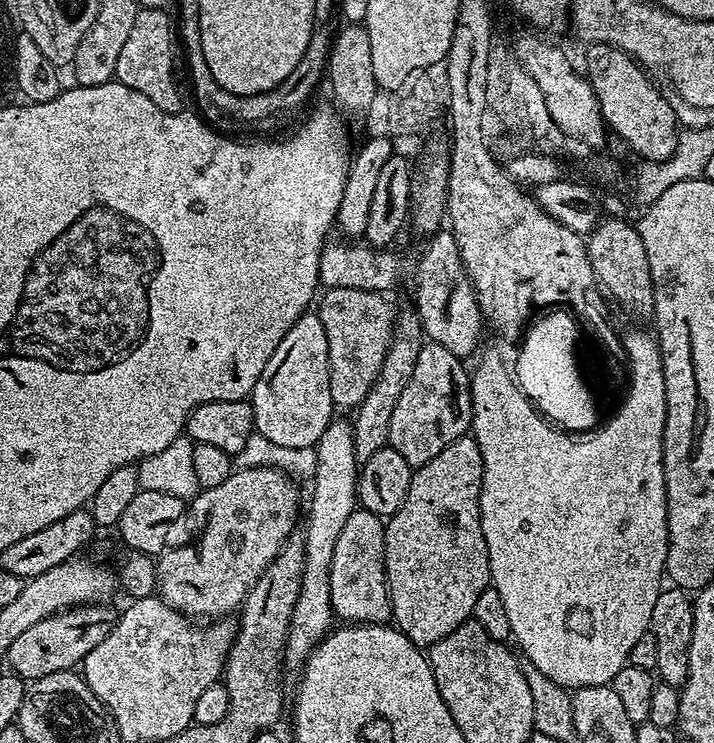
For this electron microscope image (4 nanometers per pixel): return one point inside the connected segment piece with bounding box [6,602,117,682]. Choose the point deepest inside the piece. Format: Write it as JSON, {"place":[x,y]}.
{"place":[60,643]}

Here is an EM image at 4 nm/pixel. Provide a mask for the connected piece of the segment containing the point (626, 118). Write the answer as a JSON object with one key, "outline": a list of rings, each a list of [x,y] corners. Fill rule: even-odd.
{"outline":[[[589,43],[585,48],[588,49],[584,52],[583,71],[598,98],[605,125],[611,131],[613,128],[641,156],[641,161],[655,162],[670,158],[678,133],[676,112],[668,105],[667,98],[651,84],[653,81],[649,73],[615,44]]]}

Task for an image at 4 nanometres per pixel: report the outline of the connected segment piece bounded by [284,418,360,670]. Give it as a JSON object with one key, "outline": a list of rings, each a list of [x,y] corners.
{"outline":[[[333,419],[332,423],[322,430],[322,438],[318,438],[315,450],[317,452],[317,470],[310,479],[312,485],[312,501],[307,501],[306,516],[308,512],[308,526],[302,530],[304,537],[304,553],[306,562],[302,570],[302,586],[298,590],[298,602],[294,602],[294,614],[290,618],[290,630],[286,638],[286,650],[284,651],[284,663],[289,669],[303,669],[308,661],[308,655],[316,649],[317,644],[328,635],[334,624],[334,613],[330,602],[330,562],[334,562],[334,546],[338,546],[338,537],[342,535],[342,529],[346,526],[350,514],[358,507],[356,495],[356,479],[360,477],[360,464],[356,459],[354,450],[354,434],[352,425],[347,419]]]}

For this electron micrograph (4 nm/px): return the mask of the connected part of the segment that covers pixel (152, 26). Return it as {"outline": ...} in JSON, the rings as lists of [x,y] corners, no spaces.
{"outline":[[[142,8],[134,14],[130,35],[126,38],[118,57],[115,79],[138,94],[146,94],[150,102],[163,112],[183,113],[184,100],[176,85],[176,72],[172,69],[172,36],[174,40],[174,20],[163,8]]]}

